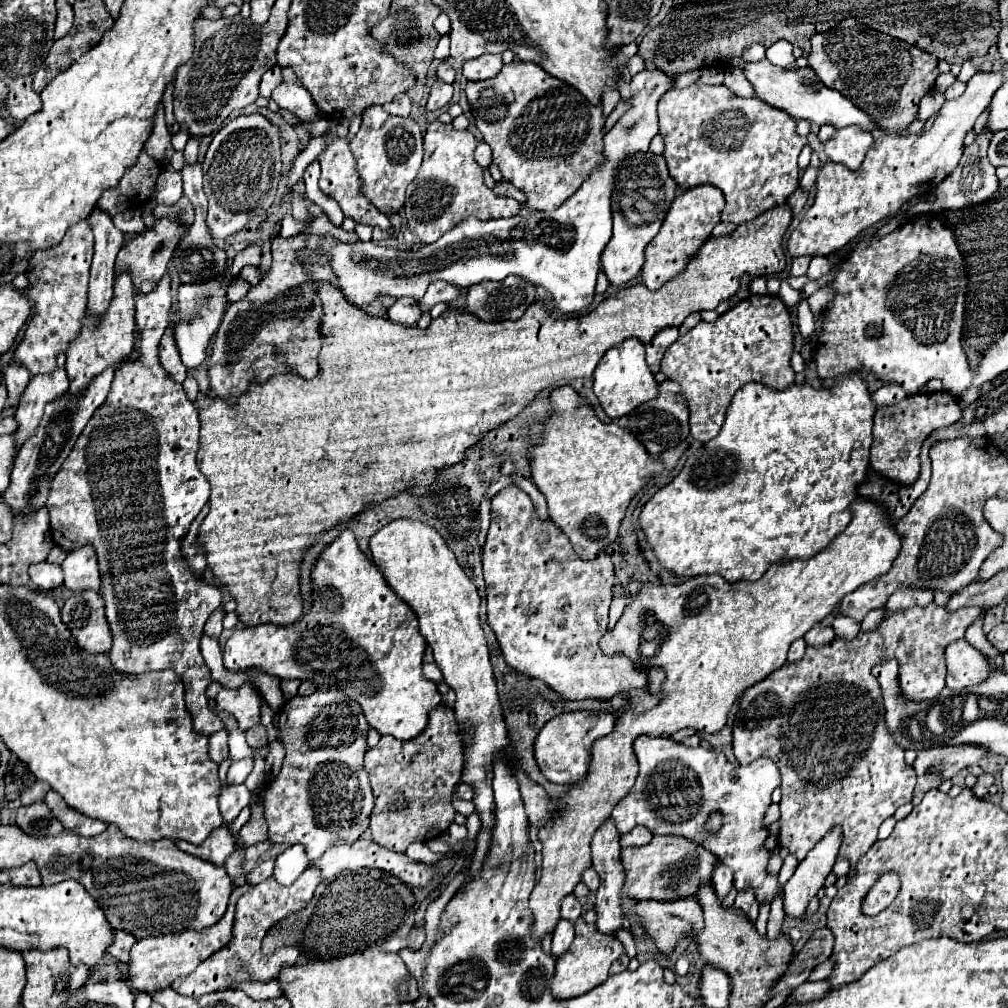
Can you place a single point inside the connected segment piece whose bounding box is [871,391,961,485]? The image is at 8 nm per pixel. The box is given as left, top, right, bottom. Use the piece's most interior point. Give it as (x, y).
(899, 430)

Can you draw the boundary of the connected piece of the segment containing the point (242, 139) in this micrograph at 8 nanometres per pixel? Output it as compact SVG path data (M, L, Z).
M261 113L241 115L213 135L203 161L203 189L209 197L207 225L215 239L237 233L251 217L263 215L273 205L281 181L279 137L279 127Z

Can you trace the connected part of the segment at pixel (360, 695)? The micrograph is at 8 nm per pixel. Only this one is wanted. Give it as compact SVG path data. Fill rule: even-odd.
M345 529L323 551L313 571L313 609L289 627L259 625L233 629L223 651L223 661L229 671L257 669L279 679L311 681L317 689L339 689L363 707L369 725L381 735L393 735L399 741L409 741L427 727L429 711L433 711L433 707L447 705L437 691L437 685L423 675L421 661L425 647L427 643L419 633L413 609L387 587L383 573L359 549L353 531Z

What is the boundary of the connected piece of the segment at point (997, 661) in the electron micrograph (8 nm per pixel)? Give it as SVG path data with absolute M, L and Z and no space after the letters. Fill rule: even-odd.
M981 617L967 629L965 639L967 639L975 649L979 649L987 659L993 659L993 669L1003 669L1001 653L987 641L987 637L985 637L985 633L983 633L983 619L981 619Z

